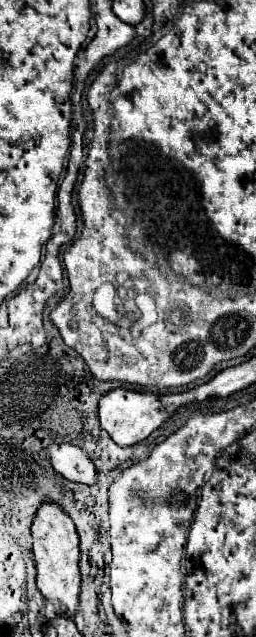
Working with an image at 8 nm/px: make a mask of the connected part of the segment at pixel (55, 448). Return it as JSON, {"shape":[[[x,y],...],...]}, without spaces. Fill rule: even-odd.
{"shape":[[[49,444],[45,448],[45,454],[57,474],[71,482],[81,484],[93,484],[95,482],[95,466],[93,462],[81,452],[75,444]]]}

